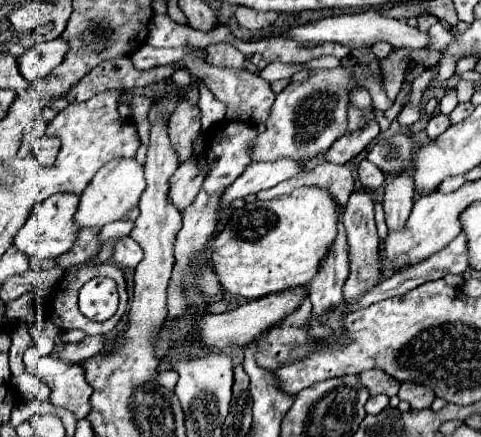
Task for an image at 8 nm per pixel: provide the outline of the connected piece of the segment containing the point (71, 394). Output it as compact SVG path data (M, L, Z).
M34 344L26 350L24 364L26 372L38 376L50 386L50 402L54 406L70 410L78 420L88 416L92 386L86 382L80 366L64 360L52 360L48 356L36 356Z

